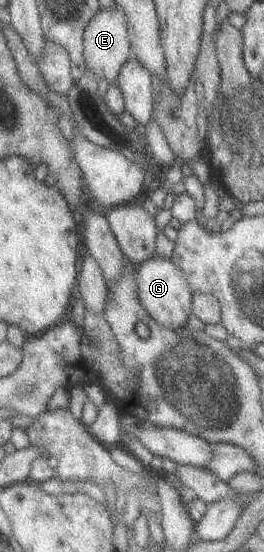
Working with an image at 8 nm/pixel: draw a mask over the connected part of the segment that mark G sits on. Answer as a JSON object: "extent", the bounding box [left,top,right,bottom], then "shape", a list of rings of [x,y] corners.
{"extent":[135,255,192,331],"shape":[[[157,255],[137,266],[137,273],[135,273],[137,302],[161,329],[176,331],[176,329],[186,325],[186,320],[191,316],[192,294],[187,282],[185,282],[185,277],[182,275],[181,271],[171,262],[171,259],[163,259]]]}

